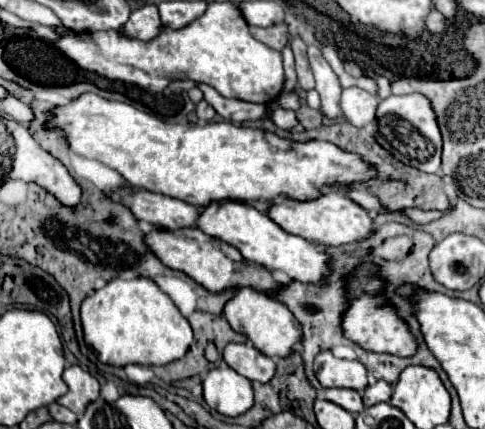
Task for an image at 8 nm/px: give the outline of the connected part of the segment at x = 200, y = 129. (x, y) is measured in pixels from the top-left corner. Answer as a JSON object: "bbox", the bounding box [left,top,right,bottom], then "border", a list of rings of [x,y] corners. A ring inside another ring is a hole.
{"bbox":[45,92,375,206],"border":[[[85,92],[65,106],[55,106],[51,110],[51,118],[47,120],[45,128],[63,132],[67,146],[75,154],[93,158],[117,170],[131,186],[159,192],[165,196],[173,196],[193,206],[205,206],[211,200],[271,202],[279,196],[291,196],[295,200],[311,200],[319,196],[319,192],[327,186],[355,184],[375,174],[375,168],[367,166],[363,160],[359,160],[359,156],[343,152],[331,142],[313,140],[313,142],[293,144],[291,140],[283,140],[271,132],[241,128],[229,122],[211,122],[205,126],[173,123],[130,103],[105,100],[93,92]]]}

